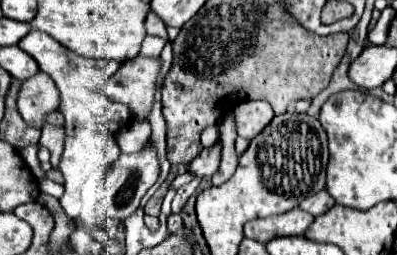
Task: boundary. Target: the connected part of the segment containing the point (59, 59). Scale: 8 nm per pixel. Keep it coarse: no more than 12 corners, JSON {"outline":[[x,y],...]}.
{"outline":[[31,29],[19,47],[61,93],[59,199],[75,219],[119,157],[125,105],[95,89],[117,61]]}

